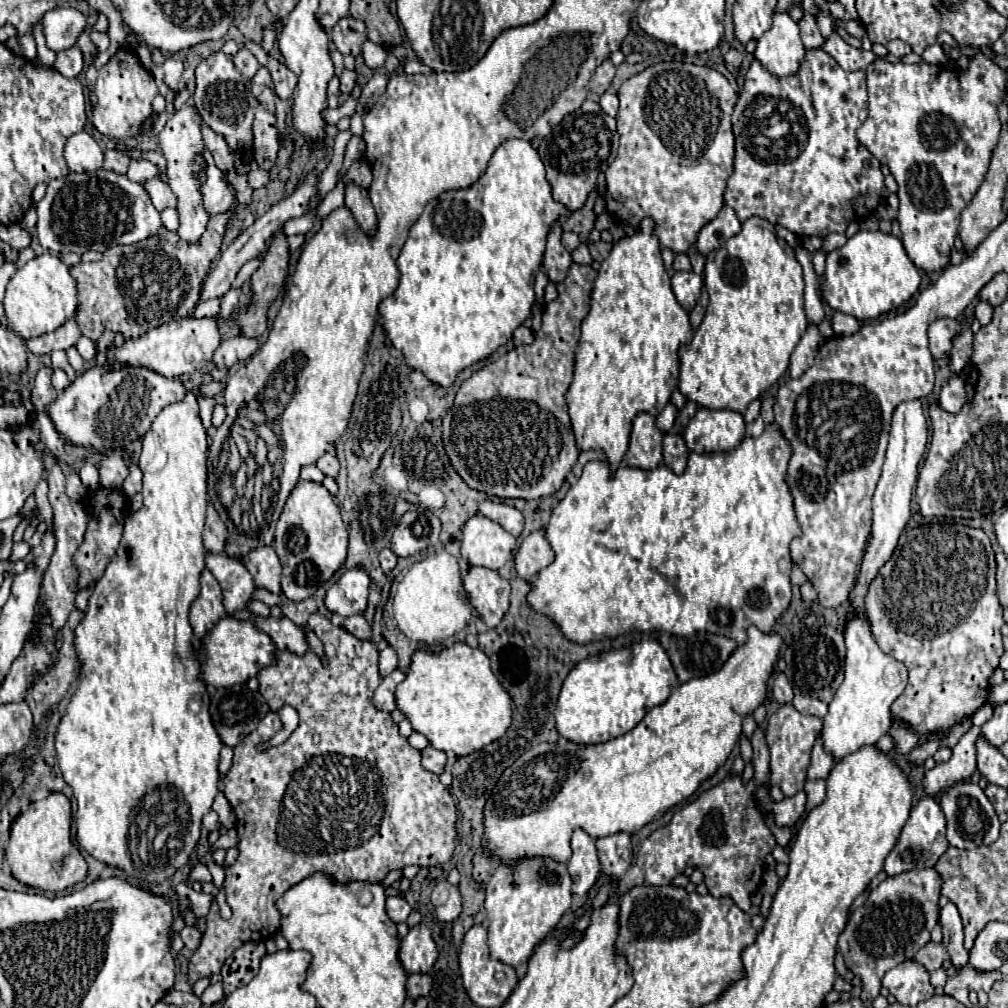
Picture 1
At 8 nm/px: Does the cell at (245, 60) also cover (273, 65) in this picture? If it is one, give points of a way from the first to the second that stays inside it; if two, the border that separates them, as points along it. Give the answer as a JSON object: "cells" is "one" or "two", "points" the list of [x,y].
{"cells":"two","points":[[241,45],[244,48],[249,48],[256,55],[256,58],[259,64],[261,64],[261,66]]}

